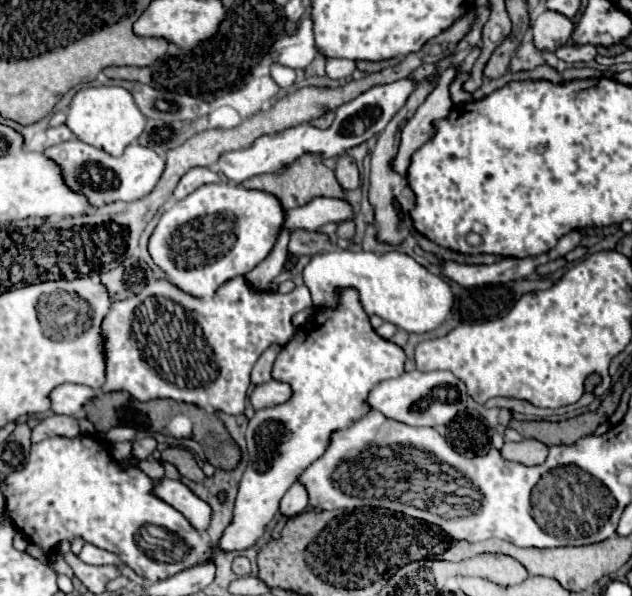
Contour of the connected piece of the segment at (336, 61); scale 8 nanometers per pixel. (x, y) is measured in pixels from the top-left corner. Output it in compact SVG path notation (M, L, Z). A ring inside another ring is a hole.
M326 58L326 74L330 78L336 78L336 80L350 78L354 70L356 70L356 62L354 60L346 60L346 58Z

